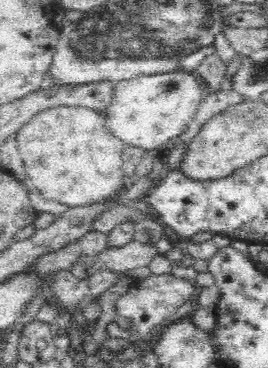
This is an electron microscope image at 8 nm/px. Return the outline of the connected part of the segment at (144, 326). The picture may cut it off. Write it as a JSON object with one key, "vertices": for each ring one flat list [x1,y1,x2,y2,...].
{"vertices":[[152,273,146,279,131,280,130,287,116,301,114,311,117,317,115,323,110,322,109,337,120,338,124,333,124,337,132,342,144,339,154,325,158,325,174,314,176,309,191,299,196,292,196,285,192,285,188,280,175,277,172,273,162,273,162,275]]}

